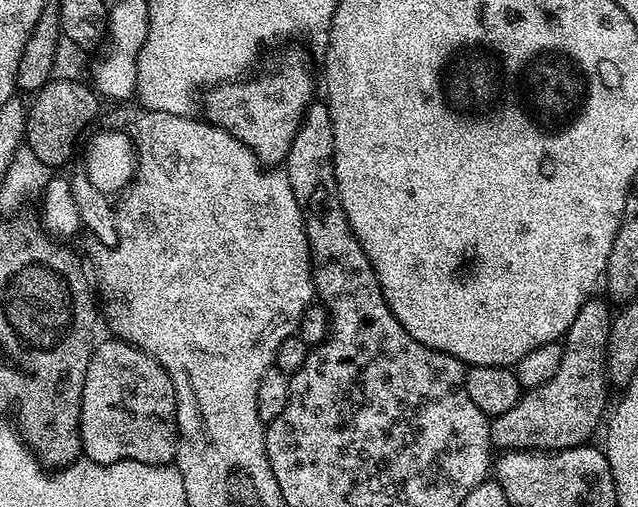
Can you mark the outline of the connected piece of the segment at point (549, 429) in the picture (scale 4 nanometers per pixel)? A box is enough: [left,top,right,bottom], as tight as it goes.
[490,300,612,452]

